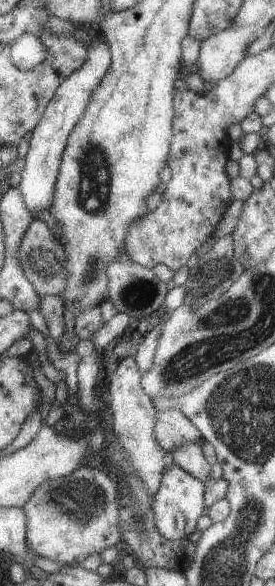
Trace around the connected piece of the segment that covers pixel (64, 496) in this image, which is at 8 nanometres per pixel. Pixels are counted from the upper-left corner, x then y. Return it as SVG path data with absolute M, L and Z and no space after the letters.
M82 466L71 471L64 478L39 483L22 508L26 510L28 516L28 545L34 553L44 559L50 559L63 565L79 563L91 553L114 546L119 541L119 511L115 477L107 470Z

